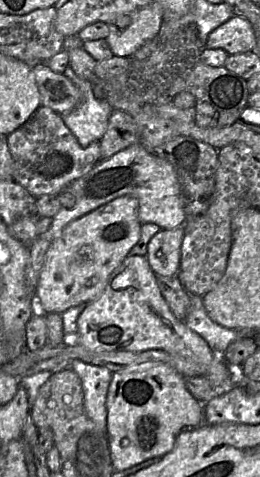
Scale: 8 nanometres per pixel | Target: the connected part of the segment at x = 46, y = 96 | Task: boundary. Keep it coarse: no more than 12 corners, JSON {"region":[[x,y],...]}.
{"region":[[46,64],[33,70],[42,106],[64,114],[81,91]]}

